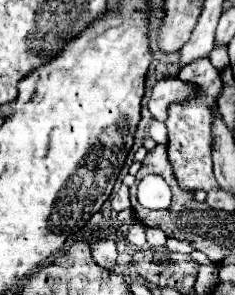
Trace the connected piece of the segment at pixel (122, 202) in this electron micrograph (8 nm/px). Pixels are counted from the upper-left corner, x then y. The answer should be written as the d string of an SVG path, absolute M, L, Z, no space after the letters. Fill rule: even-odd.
M120 186L118 194L112 198L112 208L116 212L120 212L124 208L130 208L130 192L128 192L128 186Z

